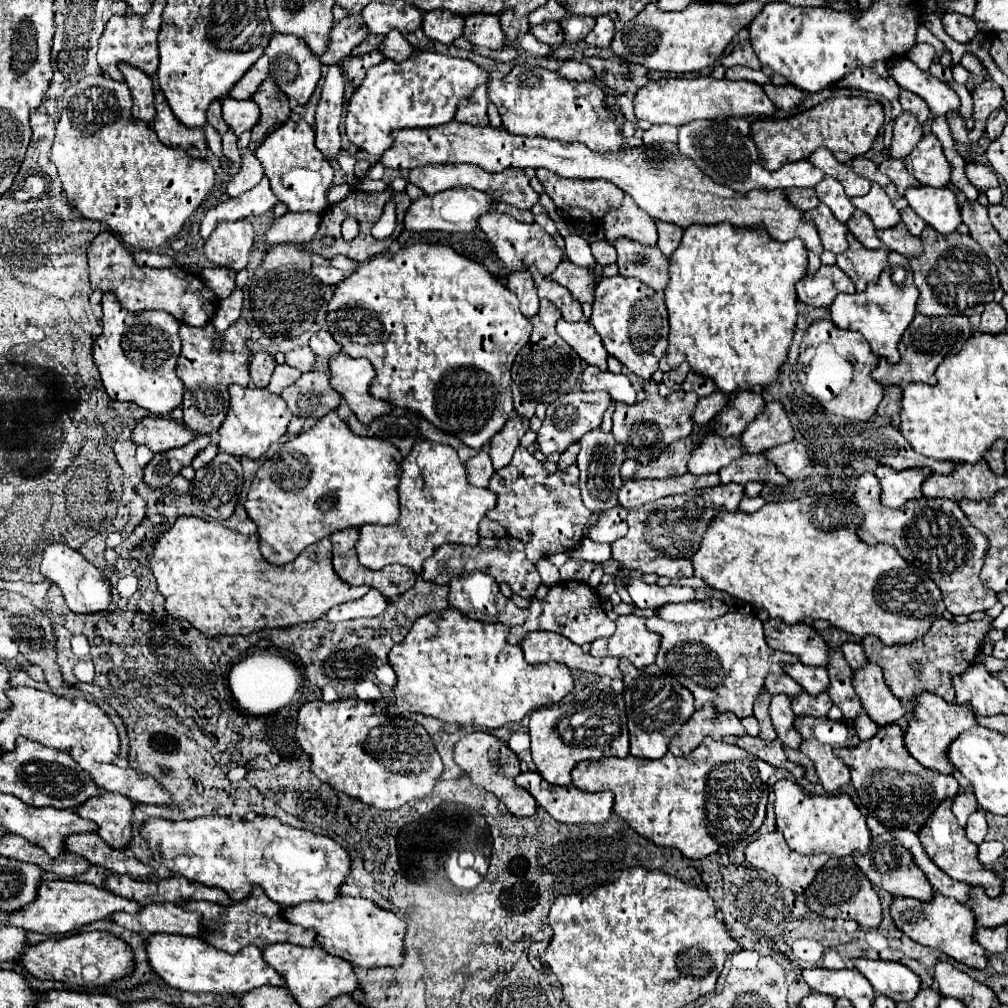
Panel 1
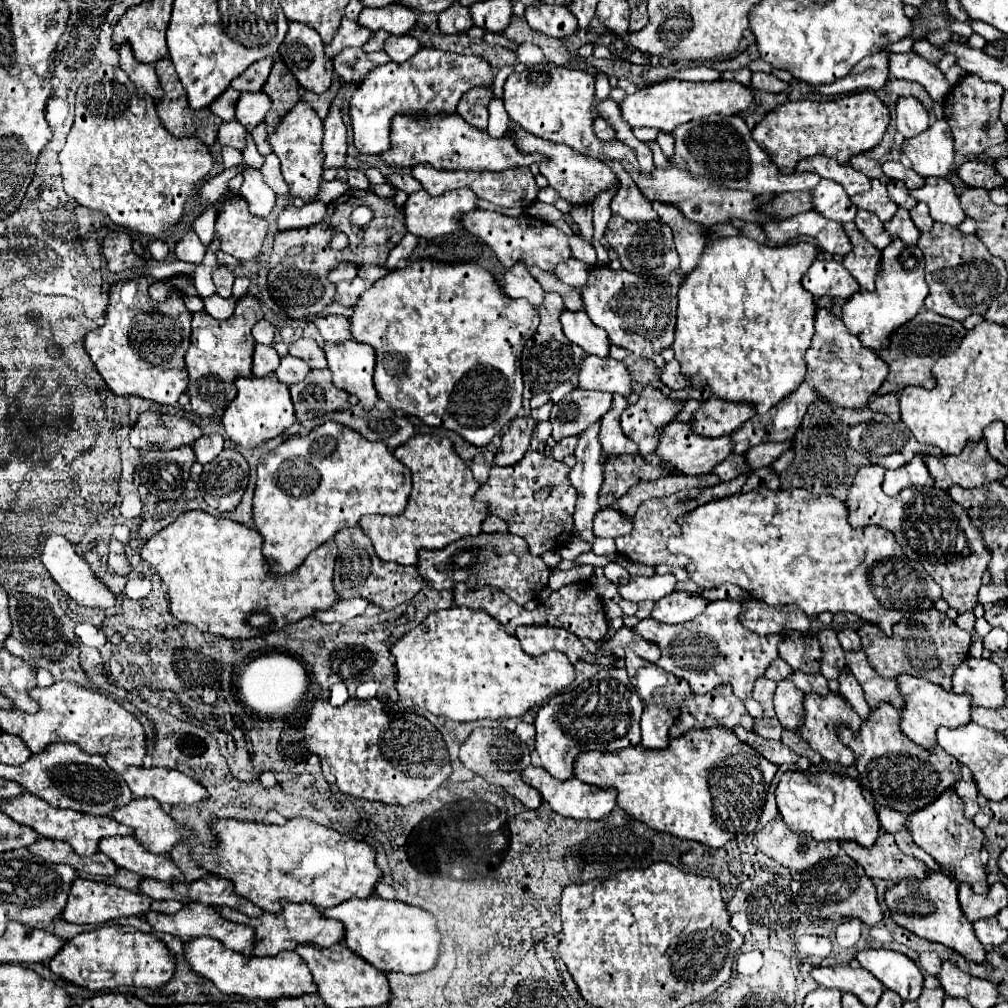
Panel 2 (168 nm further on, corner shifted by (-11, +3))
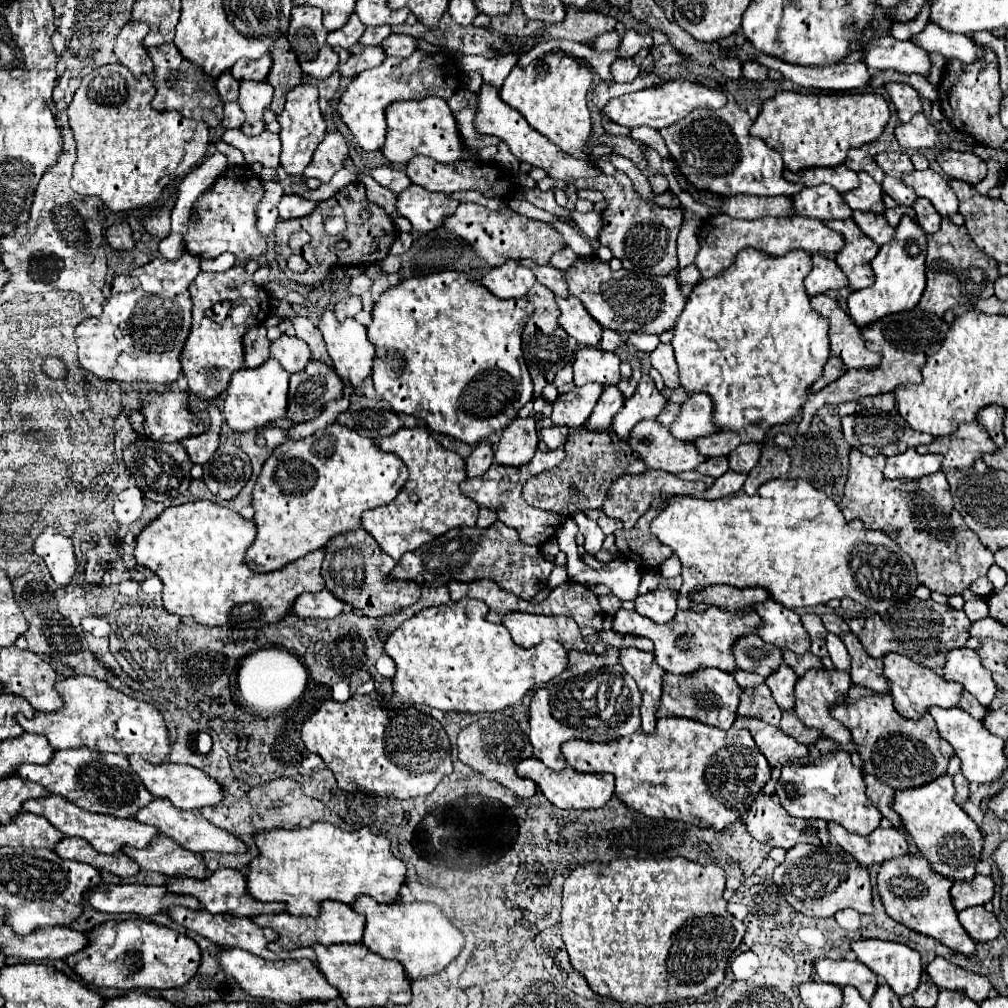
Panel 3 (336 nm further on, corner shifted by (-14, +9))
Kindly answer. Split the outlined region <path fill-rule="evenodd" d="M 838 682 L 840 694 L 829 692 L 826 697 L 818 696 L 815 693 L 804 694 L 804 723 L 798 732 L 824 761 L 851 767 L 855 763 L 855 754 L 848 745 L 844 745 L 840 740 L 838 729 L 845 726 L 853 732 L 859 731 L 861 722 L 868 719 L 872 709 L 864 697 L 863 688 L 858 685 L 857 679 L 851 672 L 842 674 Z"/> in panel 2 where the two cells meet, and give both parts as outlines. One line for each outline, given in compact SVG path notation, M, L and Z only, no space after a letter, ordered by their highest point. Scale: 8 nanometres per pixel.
M847 672L846 674L842 674L838 682L840 684L841 696L847 699L853 711L859 715L862 721L868 719L872 709L868 705L864 697L863 688L858 685L855 676L853 676L851 672Z
M829 692L826 697L821 697L815 693L808 693L804 694L804 723L798 732L811 749L821 755L824 761L851 767L855 763L855 754L848 745L844 745L840 740L838 729L845 726L851 731L857 732L861 727L861 722L859 715L853 711L847 699L841 694Z

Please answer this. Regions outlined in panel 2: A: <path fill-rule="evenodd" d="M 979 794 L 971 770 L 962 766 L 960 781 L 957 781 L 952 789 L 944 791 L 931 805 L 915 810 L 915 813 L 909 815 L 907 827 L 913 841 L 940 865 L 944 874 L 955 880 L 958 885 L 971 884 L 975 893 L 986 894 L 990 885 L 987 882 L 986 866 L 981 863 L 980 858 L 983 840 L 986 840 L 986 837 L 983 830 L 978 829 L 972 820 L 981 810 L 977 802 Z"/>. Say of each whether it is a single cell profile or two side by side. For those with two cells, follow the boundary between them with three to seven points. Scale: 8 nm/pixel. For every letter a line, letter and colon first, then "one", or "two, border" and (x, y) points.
A: two, border (953, 788), (964, 805), (963, 813), (971, 820)

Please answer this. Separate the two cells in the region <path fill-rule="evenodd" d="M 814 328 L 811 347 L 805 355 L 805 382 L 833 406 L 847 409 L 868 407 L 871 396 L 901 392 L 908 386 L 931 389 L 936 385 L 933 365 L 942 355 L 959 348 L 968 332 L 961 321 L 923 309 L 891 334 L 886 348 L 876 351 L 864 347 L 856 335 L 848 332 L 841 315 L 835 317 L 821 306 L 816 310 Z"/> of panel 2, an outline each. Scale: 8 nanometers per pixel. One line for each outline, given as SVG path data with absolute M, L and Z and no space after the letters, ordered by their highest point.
M821 306L817 307L814 328L816 331L811 347L805 355L805 382L813 386L816 394L833 406L847 409L868 407L871 396L877 394L883 380L889 374L887 363L879 357L876 350L867 349L856 335L848 332L839 314L835 317L831 311L821 309Z
M929 310L916 313L911 321L904 323L899 329L891 334L890 344L884 349L878 349L878 355L887 363L889 374L880 389L878 395L886 395L901 392L908 386L920 386L920 388L931 389L936 385L936 379L932 372L933 365L939 357L955 351L967 335L968 330L963 323L956 319L938 315Z

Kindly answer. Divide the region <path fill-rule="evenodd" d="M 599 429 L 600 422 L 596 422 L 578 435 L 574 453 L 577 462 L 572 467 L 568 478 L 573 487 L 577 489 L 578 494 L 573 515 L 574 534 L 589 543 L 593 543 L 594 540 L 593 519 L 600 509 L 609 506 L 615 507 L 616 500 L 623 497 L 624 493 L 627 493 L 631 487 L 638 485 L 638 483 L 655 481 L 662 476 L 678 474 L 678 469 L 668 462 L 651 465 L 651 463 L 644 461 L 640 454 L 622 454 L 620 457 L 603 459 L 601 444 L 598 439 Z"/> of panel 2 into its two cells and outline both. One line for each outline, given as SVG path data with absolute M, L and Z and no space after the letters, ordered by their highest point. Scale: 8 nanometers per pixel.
M596 422L589 429L583 430L583 433L578 435L578 442L574 453L577 462L572 467L570 477L568 478L573 487L577 489L578 494L573 515L574 534L582 537L583 540L589 543L593 543L594 540L593 519L595 514L600 511L599 491L604 479L602 449L598 439L599 429L600 422Z
M622 454L620 457L606 458L602 464L604 479L599 491L600 509L615 507L616 500L638 483L678 474L678 469L668 462L651 465L644 461L640 454Z

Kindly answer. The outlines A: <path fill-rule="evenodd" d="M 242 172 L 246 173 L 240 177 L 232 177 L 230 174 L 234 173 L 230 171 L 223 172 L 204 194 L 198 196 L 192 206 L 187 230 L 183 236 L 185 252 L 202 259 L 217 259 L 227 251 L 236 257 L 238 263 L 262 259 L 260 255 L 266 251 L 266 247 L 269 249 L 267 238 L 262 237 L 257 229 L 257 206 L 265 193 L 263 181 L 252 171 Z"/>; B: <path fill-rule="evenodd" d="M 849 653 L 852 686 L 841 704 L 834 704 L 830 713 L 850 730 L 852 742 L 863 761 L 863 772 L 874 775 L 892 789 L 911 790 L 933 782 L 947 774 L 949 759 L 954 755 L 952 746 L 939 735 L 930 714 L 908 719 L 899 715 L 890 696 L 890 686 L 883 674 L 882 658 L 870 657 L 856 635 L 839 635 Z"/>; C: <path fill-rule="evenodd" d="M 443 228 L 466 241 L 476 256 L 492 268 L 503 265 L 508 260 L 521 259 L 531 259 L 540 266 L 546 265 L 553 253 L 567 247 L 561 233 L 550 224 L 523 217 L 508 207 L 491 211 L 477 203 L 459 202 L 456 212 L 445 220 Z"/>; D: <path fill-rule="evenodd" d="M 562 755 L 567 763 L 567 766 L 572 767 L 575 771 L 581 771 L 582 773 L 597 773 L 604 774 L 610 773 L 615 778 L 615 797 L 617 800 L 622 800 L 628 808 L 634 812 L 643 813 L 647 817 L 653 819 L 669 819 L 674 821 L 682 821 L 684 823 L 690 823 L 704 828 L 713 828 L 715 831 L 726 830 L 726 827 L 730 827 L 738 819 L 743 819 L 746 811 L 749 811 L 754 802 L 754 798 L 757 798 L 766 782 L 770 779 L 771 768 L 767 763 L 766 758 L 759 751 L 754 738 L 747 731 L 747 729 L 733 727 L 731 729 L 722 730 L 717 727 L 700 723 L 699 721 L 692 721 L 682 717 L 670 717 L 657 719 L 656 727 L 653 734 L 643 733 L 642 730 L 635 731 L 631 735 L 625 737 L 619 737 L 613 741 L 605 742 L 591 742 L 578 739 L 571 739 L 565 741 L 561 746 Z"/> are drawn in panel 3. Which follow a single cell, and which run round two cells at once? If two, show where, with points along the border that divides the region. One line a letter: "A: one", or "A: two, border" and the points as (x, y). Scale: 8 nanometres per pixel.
A: one
B: two, border (853, 684), (866, 686), (874, 691), (888, 693)
C: one
D: one

